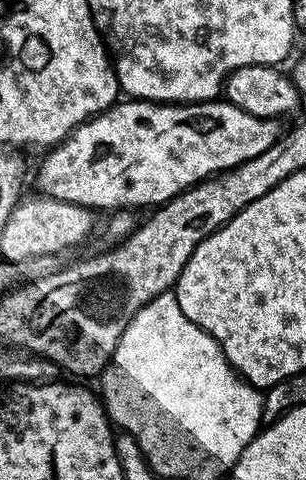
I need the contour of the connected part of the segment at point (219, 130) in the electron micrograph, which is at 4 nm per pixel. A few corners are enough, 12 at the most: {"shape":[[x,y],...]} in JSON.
{"shape":[[131,97],[48,156],[39,194],[155,209],[282,134],[227,101]]}

